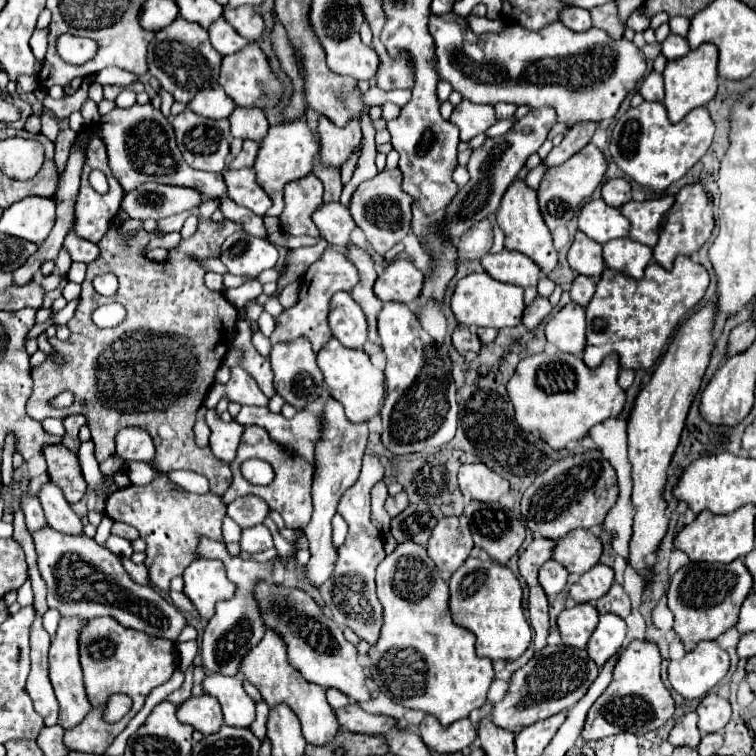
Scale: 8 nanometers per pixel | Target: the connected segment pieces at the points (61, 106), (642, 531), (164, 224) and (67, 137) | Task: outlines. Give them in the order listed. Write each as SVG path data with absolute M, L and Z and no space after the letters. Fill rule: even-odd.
M83 82L75 94L63 96L63 98L59 98L59 100L47 96L43 104L45 104L45 108L51 110L57 118L69 118L69 116L71 116L73 112L77 112L77 110L83 106L83 102L87 100L87 90L89 90L89 82Z
M705 306L689 316L689 320L675 334L673 342L669 344L663 360L651 374L649 382L637 394L631 408L627 438L629 438L631 480L633 480L631 502L635 508L635 516L633 516L633 536L629 542L629 566L641 574L645 584L653 582L653 564L649 564L647 560L653 554L657 554L661 540L667 532L669 510L663 498L667 484L667 470L675 454L675 448L679 444L681 432L685 428L689 408L695 400L695 394L699 392L701 378L709 364L709 354L713 348L713 336L711 336L713 320L715 320L713 306Z
M185 212L185 214L177 214L177 216L171 216L171 218L165 218L165 220L159 222L159 228L161 228L163 232L179 232L181 226L183 226L183 222L185 222L189 216L191 216L191 212Z
M61 130L55 140L55 166L57 166L59 174L61 174L61 170L65 170L65 160L69 158L69 150L71 150L71 144L75 138L77 138L77 134L73 130Z

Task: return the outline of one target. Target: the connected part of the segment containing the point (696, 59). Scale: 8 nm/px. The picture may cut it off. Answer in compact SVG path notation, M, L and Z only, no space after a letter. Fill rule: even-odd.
M701 44L697 50L691 50L687 56L667 62L663 70L665 78L665 108L669 120L675 124L693 108L705 106L717 92L717 46Z

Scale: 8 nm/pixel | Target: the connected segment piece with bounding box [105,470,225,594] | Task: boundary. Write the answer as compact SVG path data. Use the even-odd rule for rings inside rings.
M157 470L157 478L145 486L127 486L115 490L105 504L105 514L111 520L131 524L139 530L141 538L147 542L149 580L161 592L169 594L169 582L181 576L183 570L195 560L197 536L207 536L221 542L221 522L225 518L225 504L215 494L191 494L169 480L169 476Z

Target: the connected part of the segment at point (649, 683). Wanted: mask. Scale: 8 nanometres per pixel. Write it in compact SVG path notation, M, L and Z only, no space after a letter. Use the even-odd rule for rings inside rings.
M639 640L629 642L627 648L619 654L609 688L599 696L599 700L589 710L581 738L601 740L605 736L613 736L619 732L631 732L635 736L641 736L659 730L675 714L675 700L671 698L669 690L661 680L659 666L661 656L655 644Z

